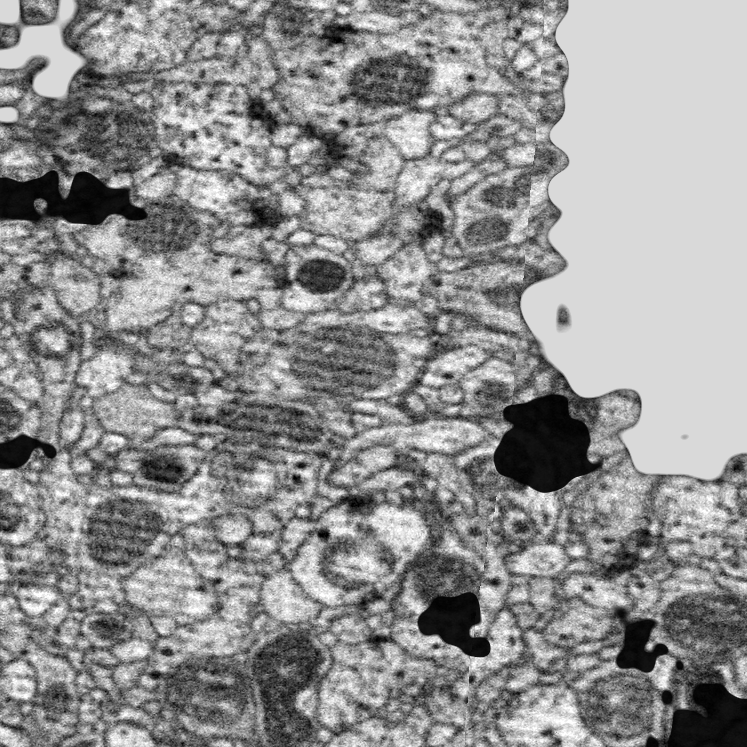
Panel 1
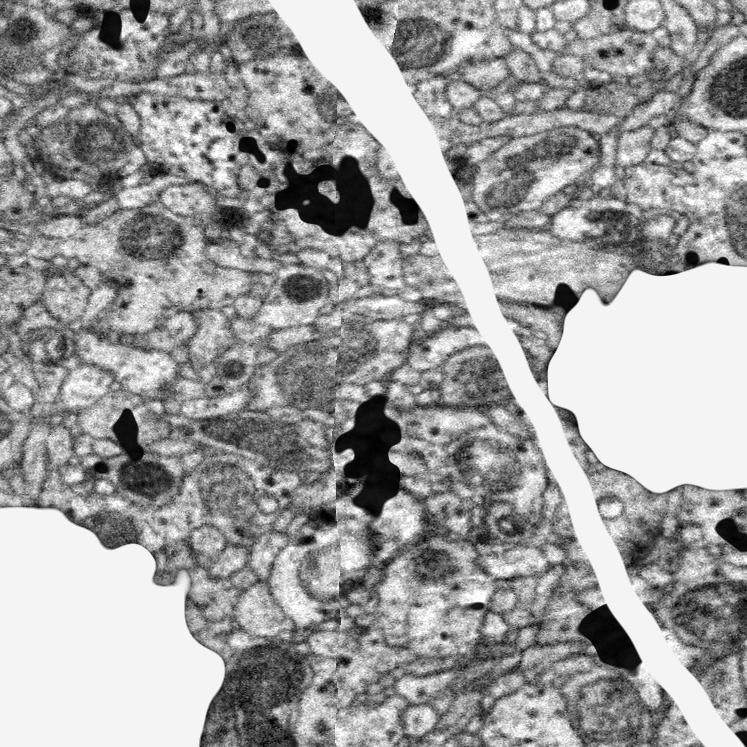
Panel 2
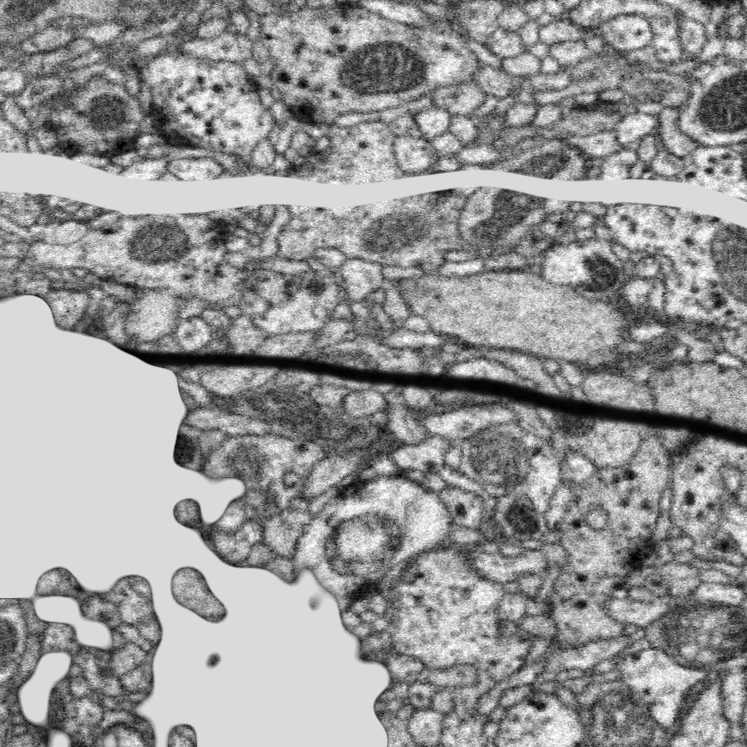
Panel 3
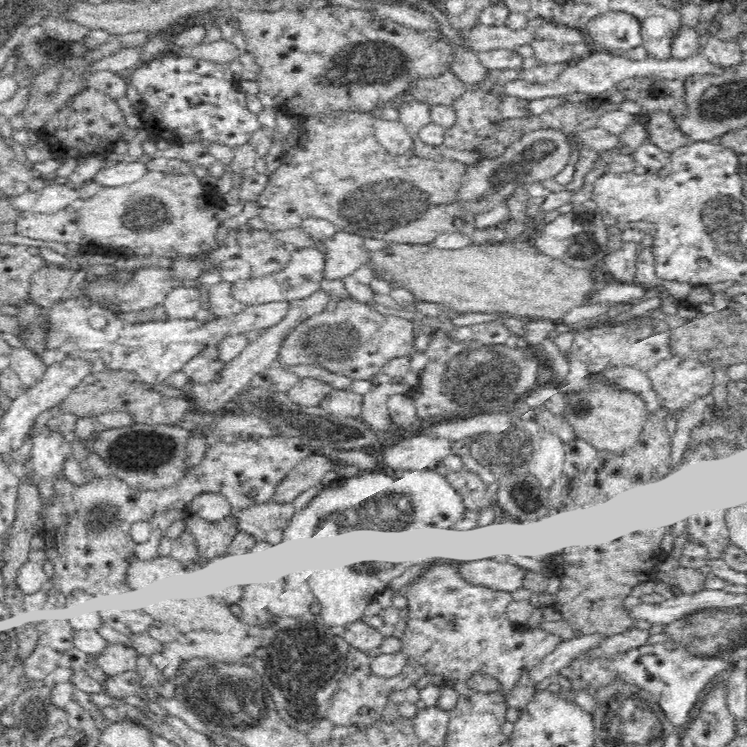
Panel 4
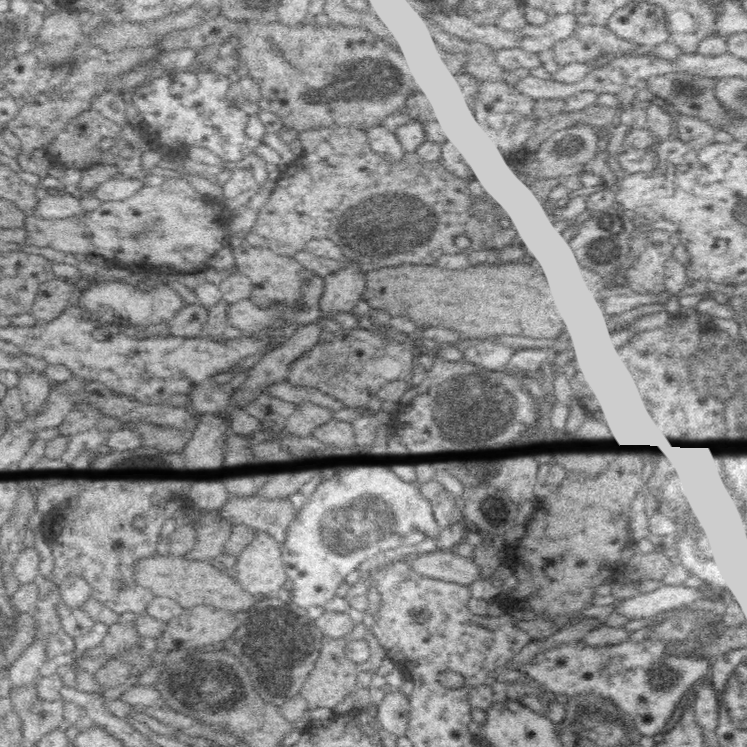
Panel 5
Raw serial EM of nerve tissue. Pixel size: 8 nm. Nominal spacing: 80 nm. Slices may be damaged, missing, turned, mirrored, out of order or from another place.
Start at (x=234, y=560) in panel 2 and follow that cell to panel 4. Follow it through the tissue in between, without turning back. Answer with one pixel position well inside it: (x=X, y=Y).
(x=213, y=539)

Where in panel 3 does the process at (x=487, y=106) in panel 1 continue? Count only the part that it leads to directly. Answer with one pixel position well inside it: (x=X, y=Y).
(x=464, y=100)

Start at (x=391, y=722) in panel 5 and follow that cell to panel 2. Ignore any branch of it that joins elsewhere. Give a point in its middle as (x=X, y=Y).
(x=418, y=720)

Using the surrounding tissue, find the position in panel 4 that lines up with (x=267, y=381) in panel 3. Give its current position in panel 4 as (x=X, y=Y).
(x=253, y=382)

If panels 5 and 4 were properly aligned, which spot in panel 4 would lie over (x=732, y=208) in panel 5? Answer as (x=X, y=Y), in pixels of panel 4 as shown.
(x=705, y=207)

